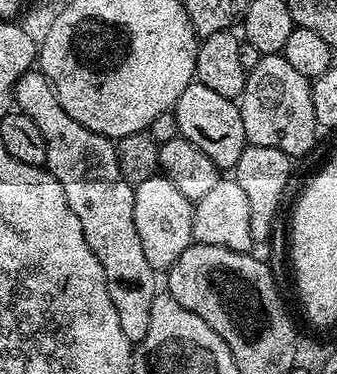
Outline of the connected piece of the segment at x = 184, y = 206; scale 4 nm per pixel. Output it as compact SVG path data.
M162 173L155 174L147 181L134 186L135 200L133 201L133 225L137 225L137 237L141 237L141 249L145 258L156 273L166 272L189 249L193 242L193 209L195 204L189 197L185 197L173 181L169 181Z

